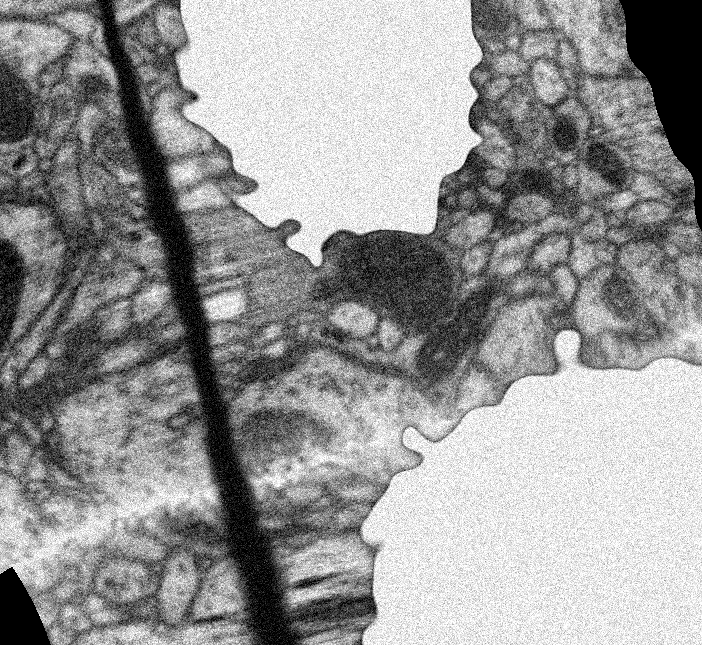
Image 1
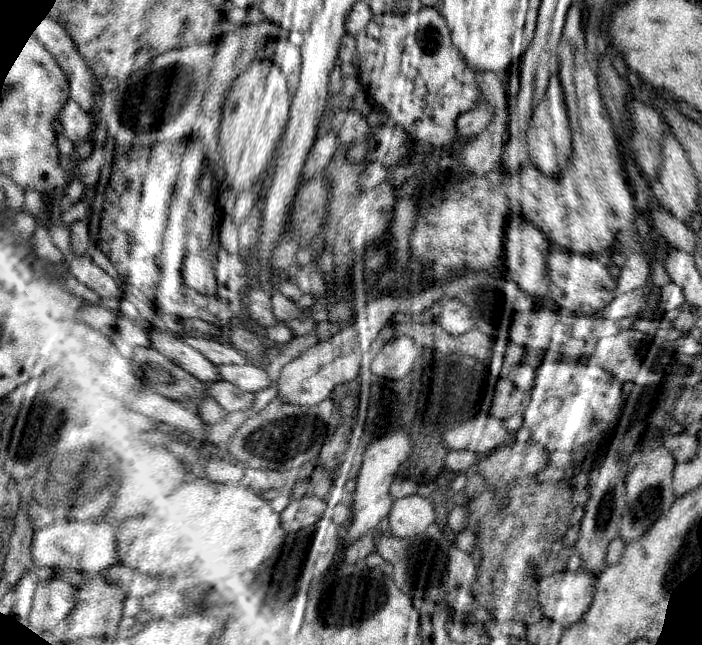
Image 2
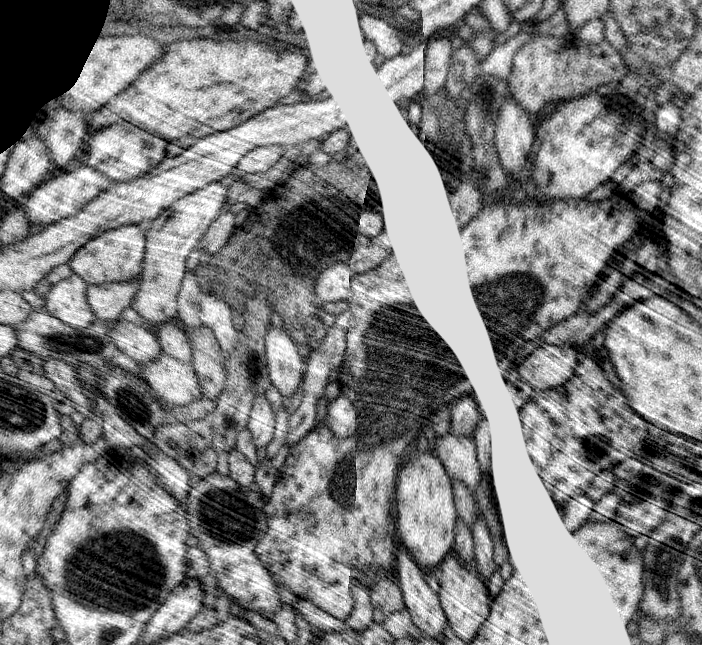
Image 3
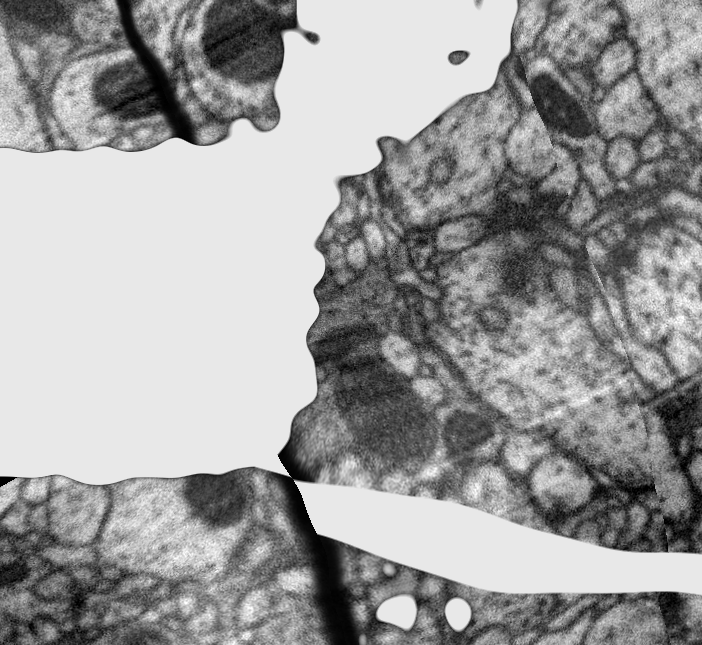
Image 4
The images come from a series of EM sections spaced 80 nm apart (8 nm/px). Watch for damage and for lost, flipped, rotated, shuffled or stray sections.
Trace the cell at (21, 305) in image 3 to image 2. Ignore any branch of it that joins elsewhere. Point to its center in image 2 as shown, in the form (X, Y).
(52, 602)

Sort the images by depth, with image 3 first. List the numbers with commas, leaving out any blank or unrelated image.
3, 1, 4, 2

